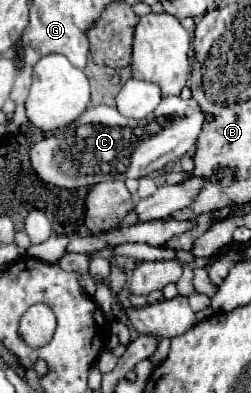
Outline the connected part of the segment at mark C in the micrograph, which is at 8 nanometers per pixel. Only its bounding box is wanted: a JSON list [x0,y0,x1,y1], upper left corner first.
[31,97,203,189]

